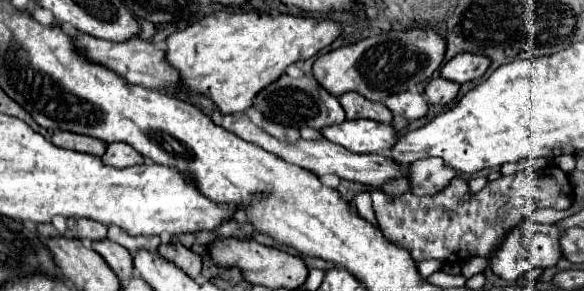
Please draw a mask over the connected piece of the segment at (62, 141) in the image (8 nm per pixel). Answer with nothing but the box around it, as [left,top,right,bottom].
[51,132,107,156]

